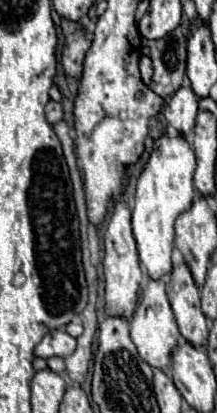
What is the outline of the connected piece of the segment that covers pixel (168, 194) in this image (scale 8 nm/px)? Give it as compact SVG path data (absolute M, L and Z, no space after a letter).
M163 135L155 141L149 163L145 165L135 191L133 207L133 237L137 241L139 265L145 269L149 279L161 279L171 273L171 251L175 239L175 221L181 213L191 209L193 201L193 171L195 155L187 139L181 135Z

